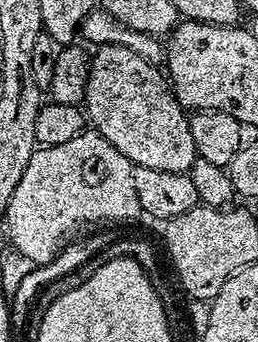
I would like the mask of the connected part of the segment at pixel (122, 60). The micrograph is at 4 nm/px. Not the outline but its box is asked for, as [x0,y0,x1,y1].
[84,45,195,173]

